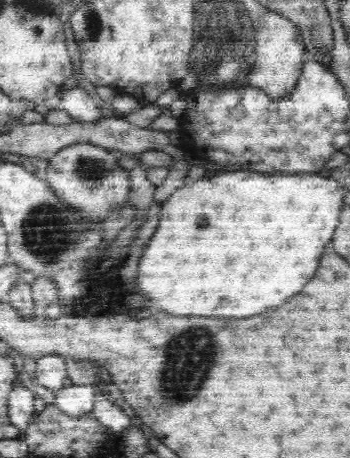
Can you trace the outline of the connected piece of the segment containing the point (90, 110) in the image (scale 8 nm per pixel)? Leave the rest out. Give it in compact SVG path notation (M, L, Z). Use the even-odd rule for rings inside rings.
M81 87L62 91L60 98L57 108L69 113L74 121L90 124L103 118L92 95Z

